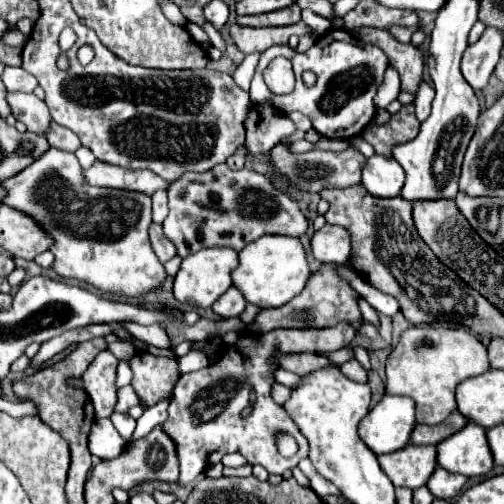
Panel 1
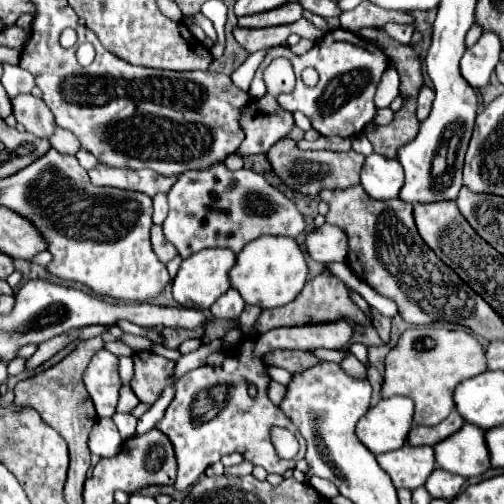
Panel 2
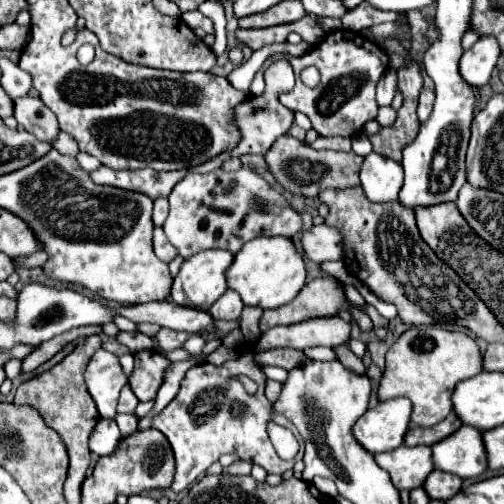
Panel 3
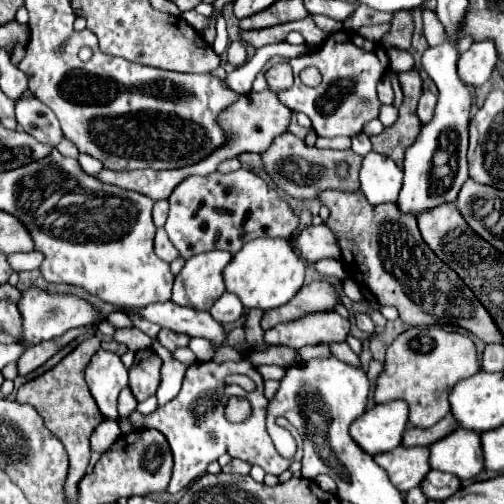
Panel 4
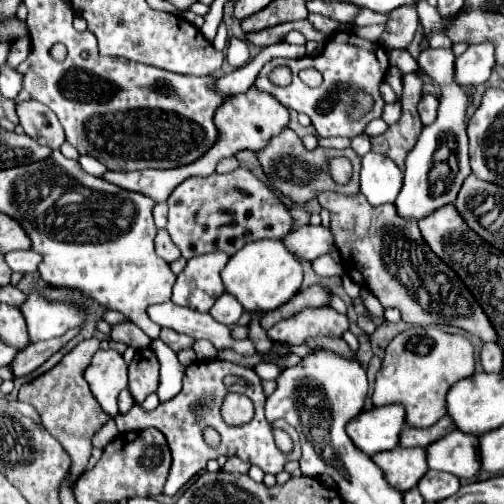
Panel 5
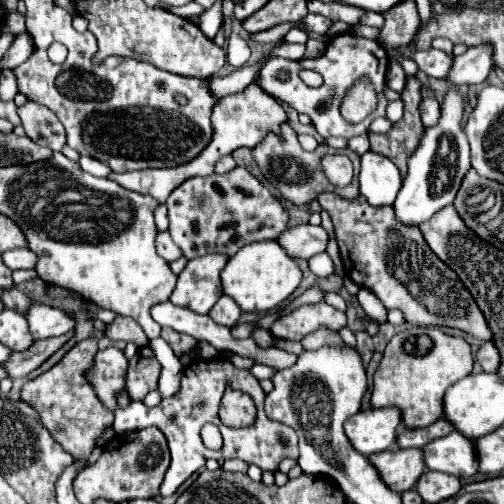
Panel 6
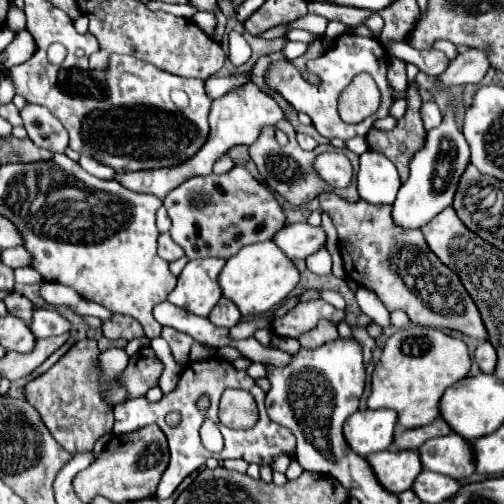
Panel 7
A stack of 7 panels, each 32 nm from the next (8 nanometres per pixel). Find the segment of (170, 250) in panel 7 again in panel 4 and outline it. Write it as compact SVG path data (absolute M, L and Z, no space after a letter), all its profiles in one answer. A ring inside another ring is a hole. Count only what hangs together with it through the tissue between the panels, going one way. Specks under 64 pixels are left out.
M158 228L158 232L156 232L154 250L156 250L156 254L158 254L164 262L172 262L172 260L176 260L176 258L180 256L178 250L176 250L176 246L170 242L170 238L168 238L168 234L166 234L164 228Z

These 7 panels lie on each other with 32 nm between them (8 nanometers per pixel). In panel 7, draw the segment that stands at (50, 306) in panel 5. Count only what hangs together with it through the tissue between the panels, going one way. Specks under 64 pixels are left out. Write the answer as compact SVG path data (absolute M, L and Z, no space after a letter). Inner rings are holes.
M34 308L34 320L32 320L32 334L36 338L48 338L58 336L70 330L70 322L64 320L54 308Z

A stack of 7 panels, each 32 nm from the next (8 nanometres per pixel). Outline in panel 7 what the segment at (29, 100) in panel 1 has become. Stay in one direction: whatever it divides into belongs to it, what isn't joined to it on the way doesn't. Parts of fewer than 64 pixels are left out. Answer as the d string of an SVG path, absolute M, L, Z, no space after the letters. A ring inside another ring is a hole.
M26 104L20 110L20 114L24 120L24 128L28 132L28 138L34 144L38 144L40 148L46 148L50 152L62 152L62 154L66 152L68 132L60 124L60 120L56 120L56 116L52 116L52 112L48 112L48 108Z

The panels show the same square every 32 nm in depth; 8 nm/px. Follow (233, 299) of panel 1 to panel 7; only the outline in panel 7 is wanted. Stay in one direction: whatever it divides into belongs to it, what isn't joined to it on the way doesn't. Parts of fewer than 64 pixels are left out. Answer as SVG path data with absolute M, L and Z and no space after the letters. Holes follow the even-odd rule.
M220 298L208 318L210 318L210 322L212 322L214 326L218 326L218 328L228 328L228 330L230 330L232 326L236 326L236 324L240 322L242 316L240 316L240 310L238 310L230 300Z

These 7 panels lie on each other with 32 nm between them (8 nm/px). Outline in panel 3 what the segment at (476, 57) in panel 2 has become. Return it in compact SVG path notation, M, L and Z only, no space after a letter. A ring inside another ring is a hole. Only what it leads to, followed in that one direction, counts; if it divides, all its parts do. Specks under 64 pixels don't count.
M480 38L470 50L466 50L460 58L460 76L474 88L488 84L490 74L498 62L500 50L496 38Z

